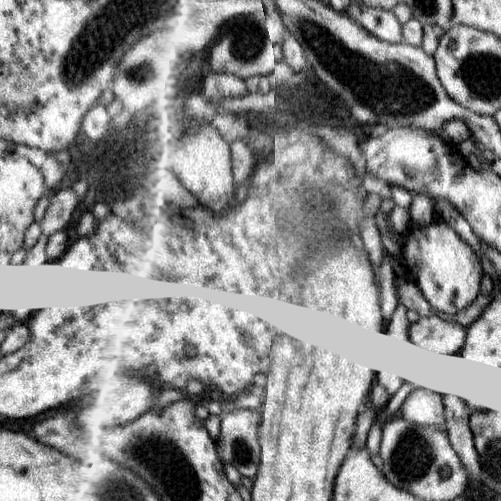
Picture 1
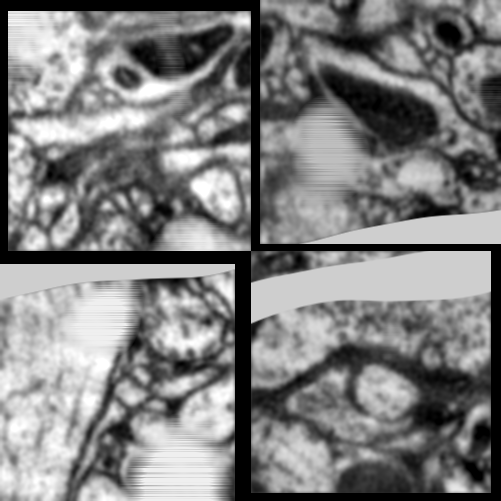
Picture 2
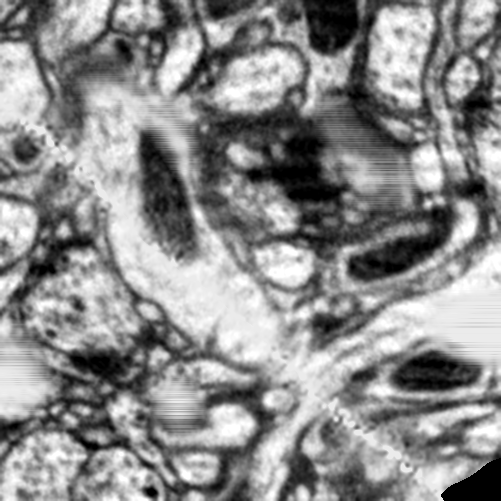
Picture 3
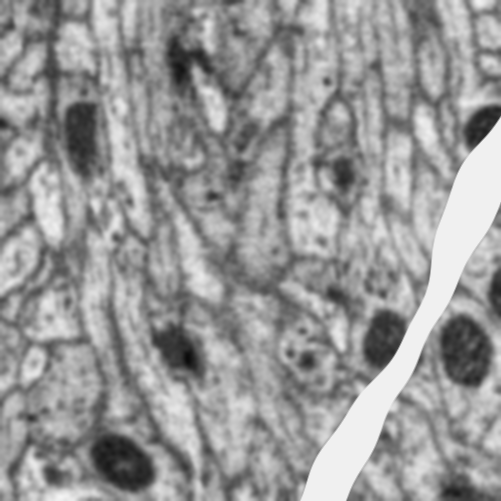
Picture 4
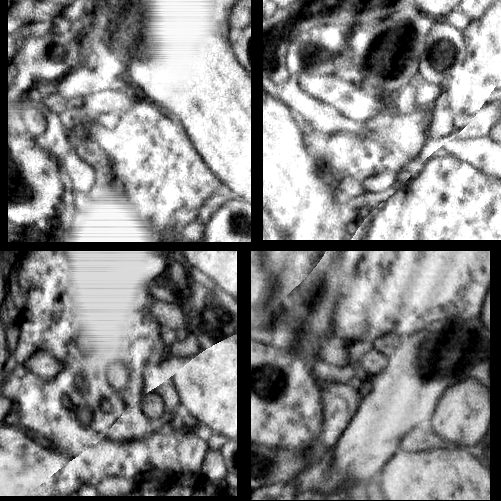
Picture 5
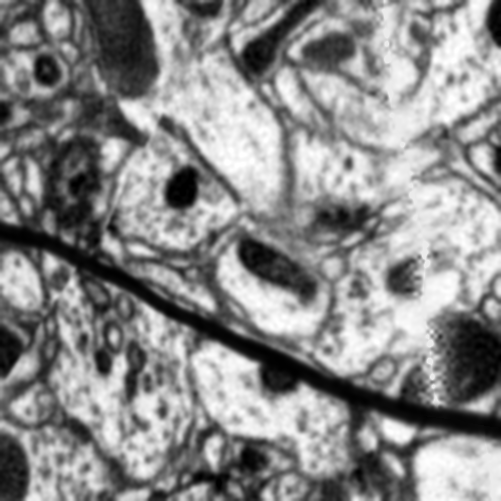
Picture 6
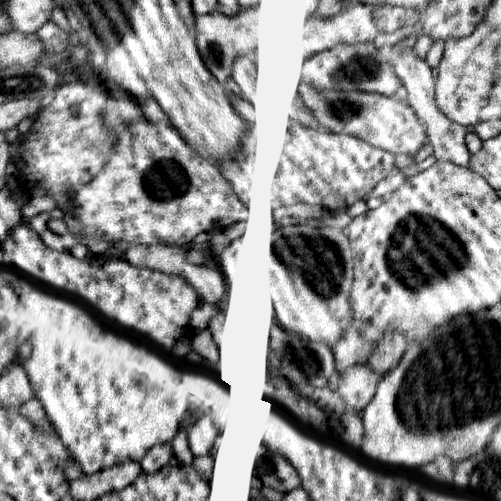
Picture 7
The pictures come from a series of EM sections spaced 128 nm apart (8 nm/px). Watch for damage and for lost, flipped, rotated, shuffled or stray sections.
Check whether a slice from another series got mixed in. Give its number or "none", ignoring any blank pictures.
4

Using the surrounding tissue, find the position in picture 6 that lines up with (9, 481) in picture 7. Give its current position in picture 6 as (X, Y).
(36, 499)

